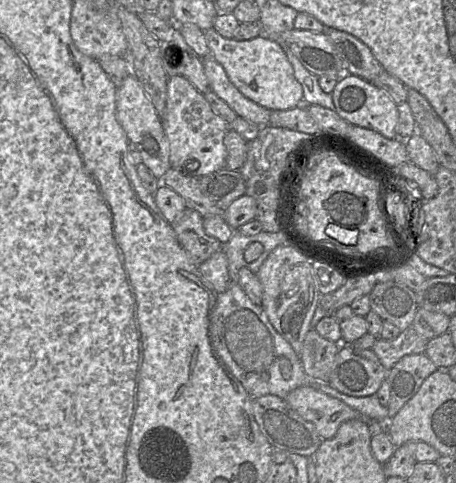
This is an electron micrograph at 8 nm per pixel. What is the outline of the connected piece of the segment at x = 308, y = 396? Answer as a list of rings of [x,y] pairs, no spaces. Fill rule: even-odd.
[[[309,386],[292,390],[284,399],[314,426],[323,440],[332,438],[343,422],[362,418],[343,401]]]

